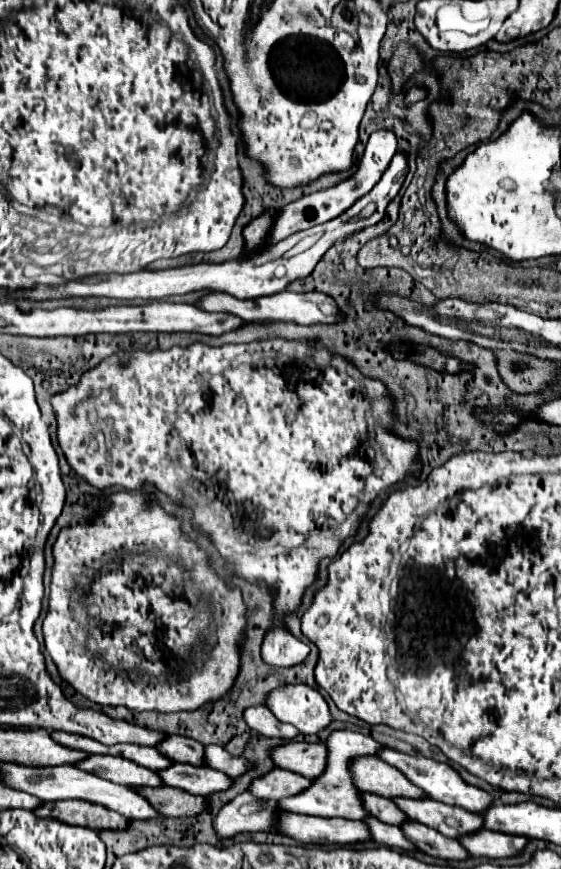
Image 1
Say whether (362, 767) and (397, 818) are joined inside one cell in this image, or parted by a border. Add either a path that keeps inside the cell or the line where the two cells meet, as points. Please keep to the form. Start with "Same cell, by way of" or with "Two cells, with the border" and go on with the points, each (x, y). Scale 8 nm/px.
Two cells, with the border (362, 793), (377, 794), (377, 796), (382, 796), (383, 798), (394, 800)

